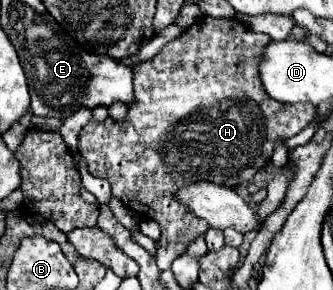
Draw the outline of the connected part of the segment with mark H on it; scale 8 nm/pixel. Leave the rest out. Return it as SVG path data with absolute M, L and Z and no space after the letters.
M203 16L203 20L189 26L179 38L167 42L151 60L133 66L137 102L135 108L129 108L123 124L115 124L111 118L101 124L89 122L79 134L79 150L89 172L107 180L113 196L117 196L129 210L141 218L151 218L161 226L161 238L157 240L159 270L169 270L171 262L187 250L189 242L209 228L205 220L173 200L173 192L179 184L209 180L235 188L241 182L249 182L255 172L271 160L279 138L283 140L299 134L317 116L317 112L287 110L267 96L261 84L259 64L269 42L271 38L267 34L257 34L235 18L219 20Z

